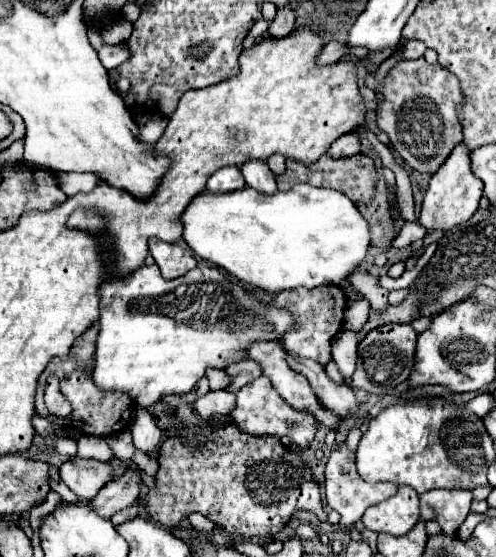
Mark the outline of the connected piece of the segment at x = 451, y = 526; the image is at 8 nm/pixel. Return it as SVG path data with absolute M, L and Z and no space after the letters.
M432 489L420 495L420 517L424 521L428 519L438 521L442 531L452 535L470 513L470 503L472 503L472 491Z

